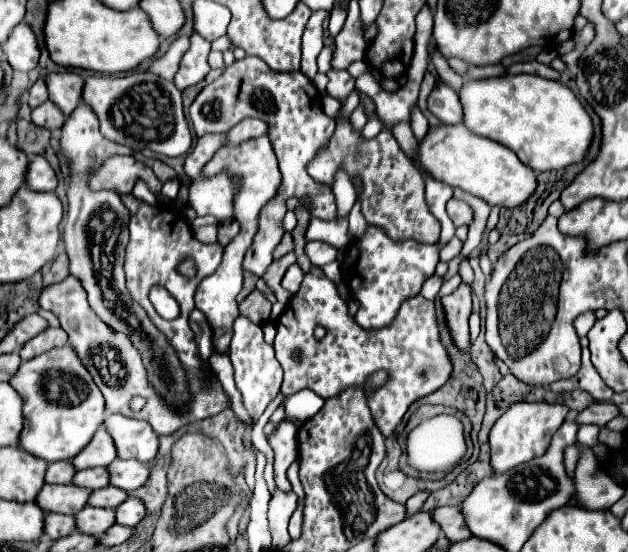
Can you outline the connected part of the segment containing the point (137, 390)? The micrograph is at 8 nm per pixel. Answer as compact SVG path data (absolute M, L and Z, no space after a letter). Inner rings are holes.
M70 275L60 283L44 287L40 293L38 305L42 309L56 313L56 317L60 319L60 327L68 333L68 343L76 349L78 357L84 361L90 375L94 377L94 383L102 391L108 413L120 413L124 417L148 421L156 433L170 435L170 433L178 431L180 427L188 425L192 417L206 419L206 417L212 417L212 415L220 413L222 409L230 407L228 397L224 395L220 383L214 377L212 377L212 381L202 383L202 391L192 391L192 401L190 401L190 407L186 413L176 411L164 399L160 399L160 395L152 389L152 385L148 385L144 365L140 361L140 353L136 353L136 347L128 341L128 337L124 333L112 331L108 325L104 325L104 321L100 321L92 313L92 309L88 309L88 299L84 297L84 289L82 289L80 281L76 281L76 277ZM132 397L144 397L146 405L140 411L132 411L130 409Z

